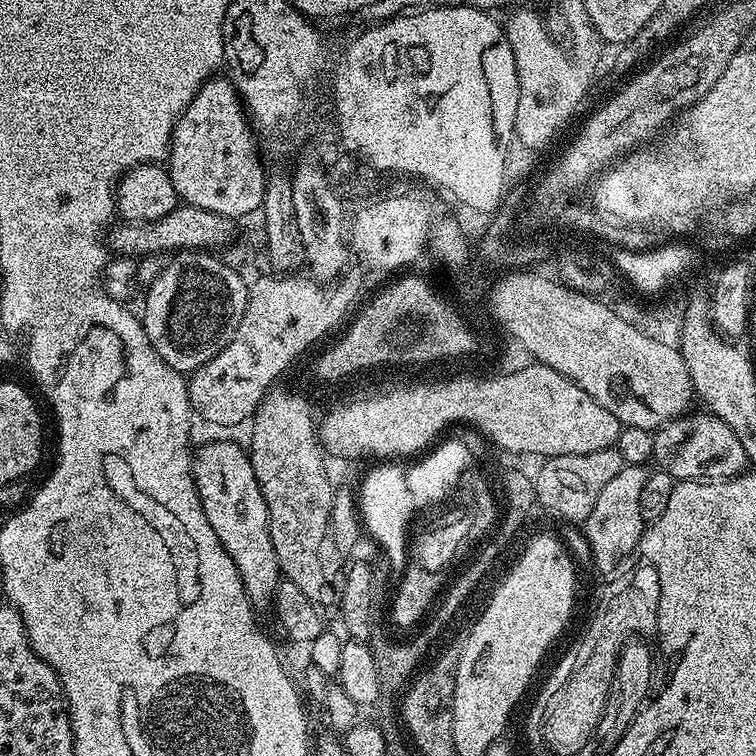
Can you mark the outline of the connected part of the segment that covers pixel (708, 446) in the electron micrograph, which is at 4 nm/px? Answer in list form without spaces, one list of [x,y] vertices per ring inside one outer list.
[[[704,410],[689,411],[679,420],[655,429],[652,436],[652,460],[661,472],[668,472],[672,479],[703,480],[732,479],[741,475],[748,466],[745,451],[733,430],[721,419]]]

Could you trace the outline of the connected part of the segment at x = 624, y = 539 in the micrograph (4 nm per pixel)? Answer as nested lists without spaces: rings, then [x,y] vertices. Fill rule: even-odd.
[[[625,464],[622,470],[618,470],[618,474],[614,474],[614,479],[600,491],[598,502],[594,502],[594,510],[590,510],[590,514],[582,521],[582,533],[588,543],[590,557],[592,556],[593,562],[604,572],[610,571],[611,568],[619,569],[635,552],[638,542],[644,536],[646,522],[642,518],[642,486],[646,486],[648,474],[649,469],[643,464]]]

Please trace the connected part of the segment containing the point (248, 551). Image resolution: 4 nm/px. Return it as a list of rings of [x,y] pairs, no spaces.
[[[212,440],[199,449],[195,449],[192,458],[192,477],[198,490],[198,498],[202,502],[202,510],[206,514],[206,522],[210,522],[210,530],[218,534],[218,542],[230,554],[238,574],[242,578],[242,586],[253,605],[260,606],[273,599],[276,588],[280,585],[281,574],[278,558],[274,554],[274,542],[270,542],[270,526],[266,502],[262,498],[262,490],[258,486],[258,478],[254,478],[252,457],[243,447],[240,448],[232,440]]]

